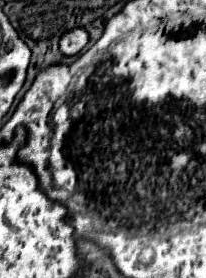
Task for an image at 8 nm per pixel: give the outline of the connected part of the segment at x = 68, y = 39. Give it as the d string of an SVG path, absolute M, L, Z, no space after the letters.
M75 27L67 33L63 33L61 41L59 41L59 49L63 55L77 55L89 41L89 35L83 27Z

